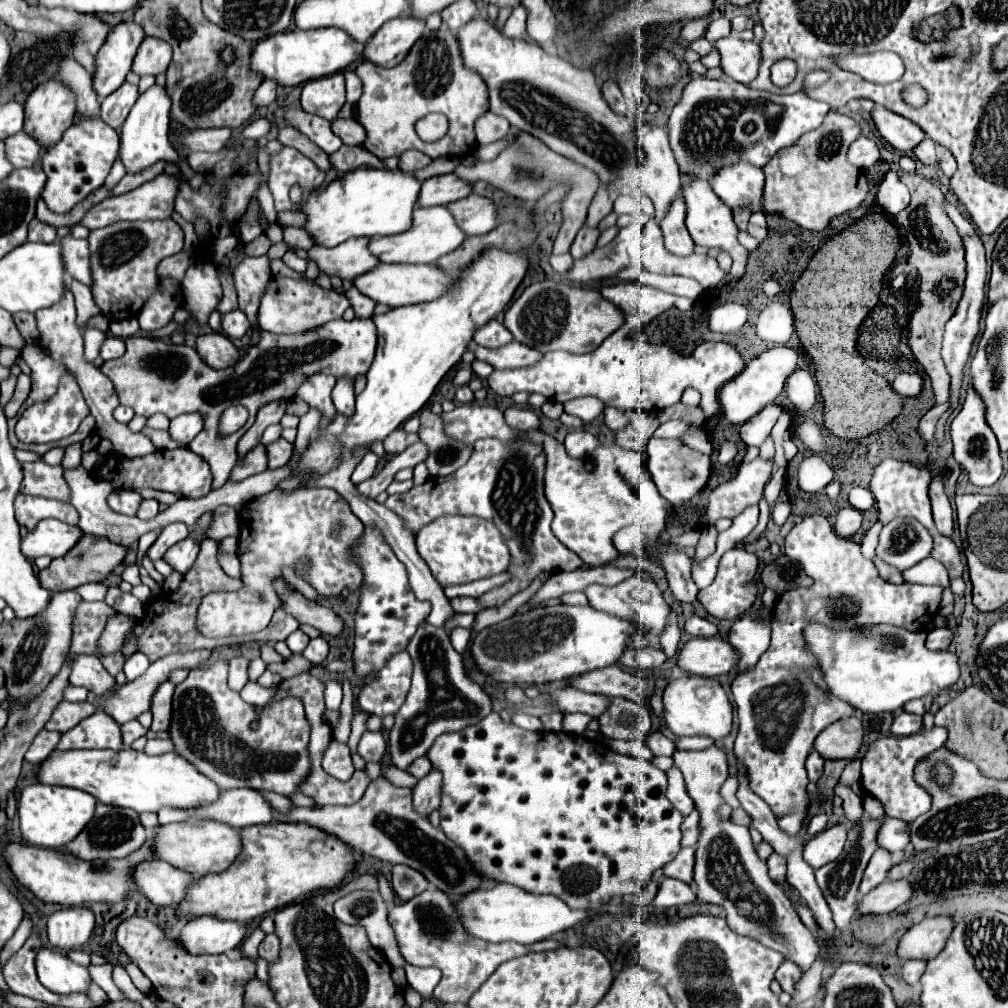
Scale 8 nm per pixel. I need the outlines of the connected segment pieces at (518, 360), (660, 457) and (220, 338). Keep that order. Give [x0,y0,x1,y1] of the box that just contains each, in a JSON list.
[[466,341,542,369],[648,437,710,507],[196,333,240,369]]

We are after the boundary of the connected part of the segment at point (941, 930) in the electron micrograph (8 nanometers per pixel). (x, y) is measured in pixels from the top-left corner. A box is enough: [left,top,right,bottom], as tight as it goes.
[898,915,956,961]

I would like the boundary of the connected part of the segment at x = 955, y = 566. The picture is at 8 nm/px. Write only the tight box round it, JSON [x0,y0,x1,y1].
[932,533,962,577]

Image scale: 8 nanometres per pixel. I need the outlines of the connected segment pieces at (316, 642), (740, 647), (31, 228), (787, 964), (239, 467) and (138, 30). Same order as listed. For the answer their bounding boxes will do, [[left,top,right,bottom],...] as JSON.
[[302,637,330,665],[730,613,770,669],[28,219,56,243],[776,961,802,993],[230,445,266,481],[92,21,146,99]]

